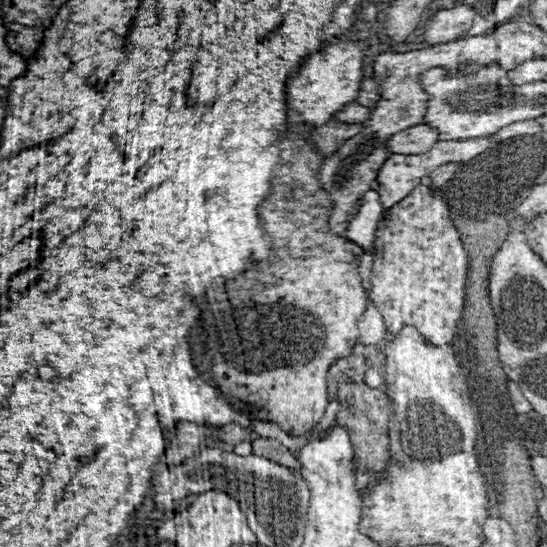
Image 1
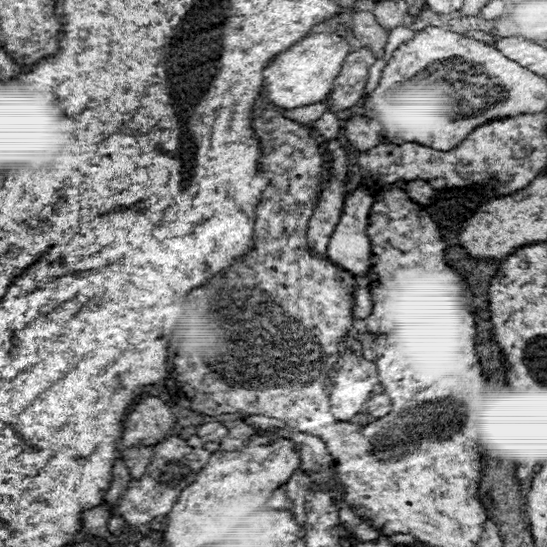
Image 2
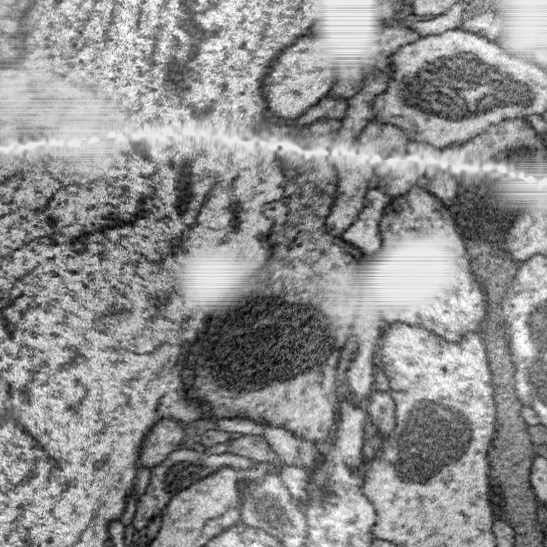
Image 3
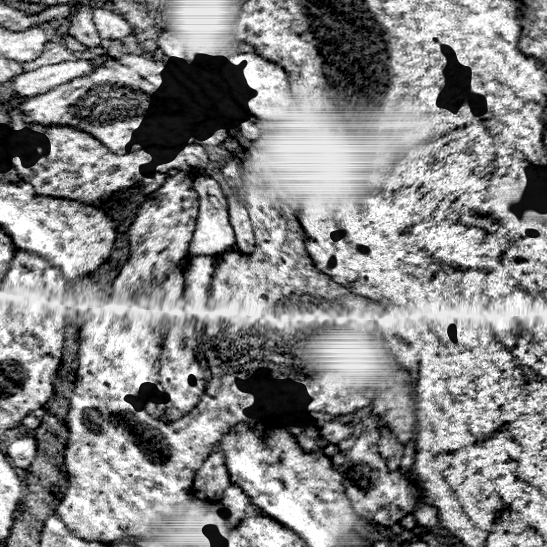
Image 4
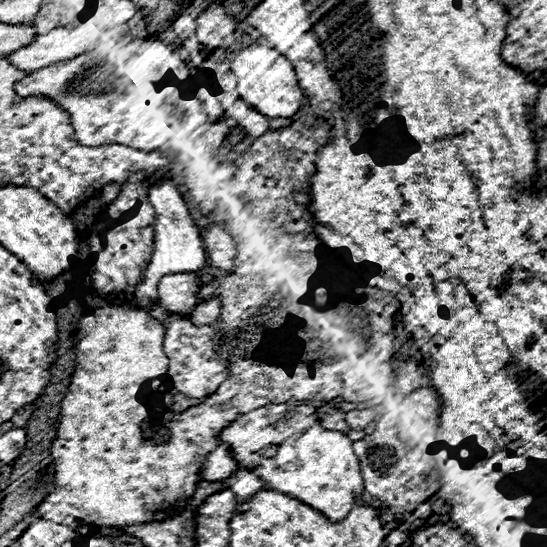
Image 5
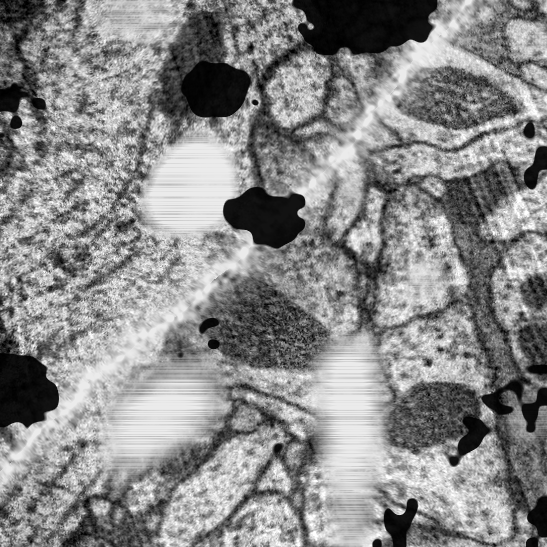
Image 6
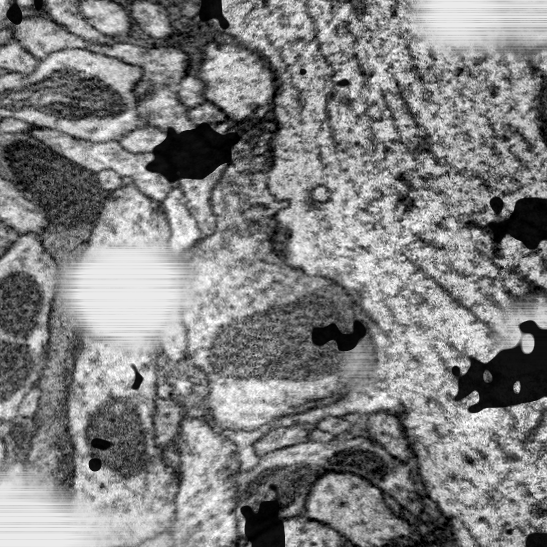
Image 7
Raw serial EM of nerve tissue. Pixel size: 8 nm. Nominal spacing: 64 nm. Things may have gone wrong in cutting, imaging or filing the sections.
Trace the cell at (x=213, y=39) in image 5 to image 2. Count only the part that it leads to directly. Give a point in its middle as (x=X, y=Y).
(x=374, y=37)

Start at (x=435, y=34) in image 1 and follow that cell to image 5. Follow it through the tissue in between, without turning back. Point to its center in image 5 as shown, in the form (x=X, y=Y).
(x=116, y=12)

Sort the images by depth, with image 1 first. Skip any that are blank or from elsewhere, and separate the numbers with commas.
1, 7, 3, 6, 2, 4, 5

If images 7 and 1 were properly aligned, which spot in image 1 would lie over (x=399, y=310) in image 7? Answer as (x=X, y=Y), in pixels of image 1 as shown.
(x=142, y=310)

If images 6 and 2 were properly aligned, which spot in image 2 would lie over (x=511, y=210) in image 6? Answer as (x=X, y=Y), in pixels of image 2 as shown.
(x=503, y=217)

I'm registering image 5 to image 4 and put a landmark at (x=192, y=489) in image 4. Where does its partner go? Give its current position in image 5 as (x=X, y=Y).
(x=196, y=472)

